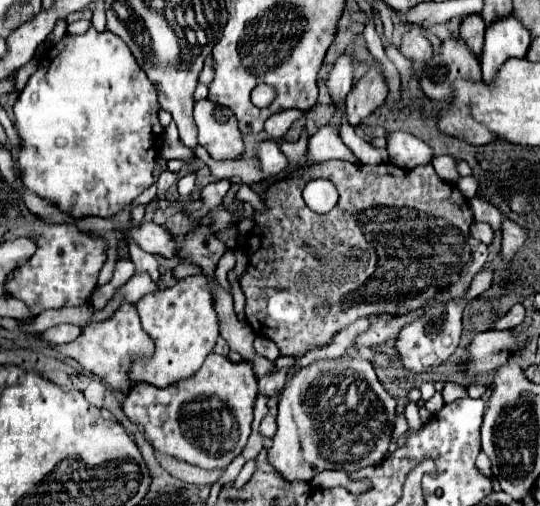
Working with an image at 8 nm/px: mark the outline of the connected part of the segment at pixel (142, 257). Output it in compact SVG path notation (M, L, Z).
M127 238L127 241L130 259L132 259L132 263L136 265L136 271L138 271L138 273L140 273L140 271L148 271L148 273L152 275L152 279L158 281L158 279L160 279L160 273L158 273L156 255L150 255L150 253L146 253L146 251L138 251L134 241L130 238Z

